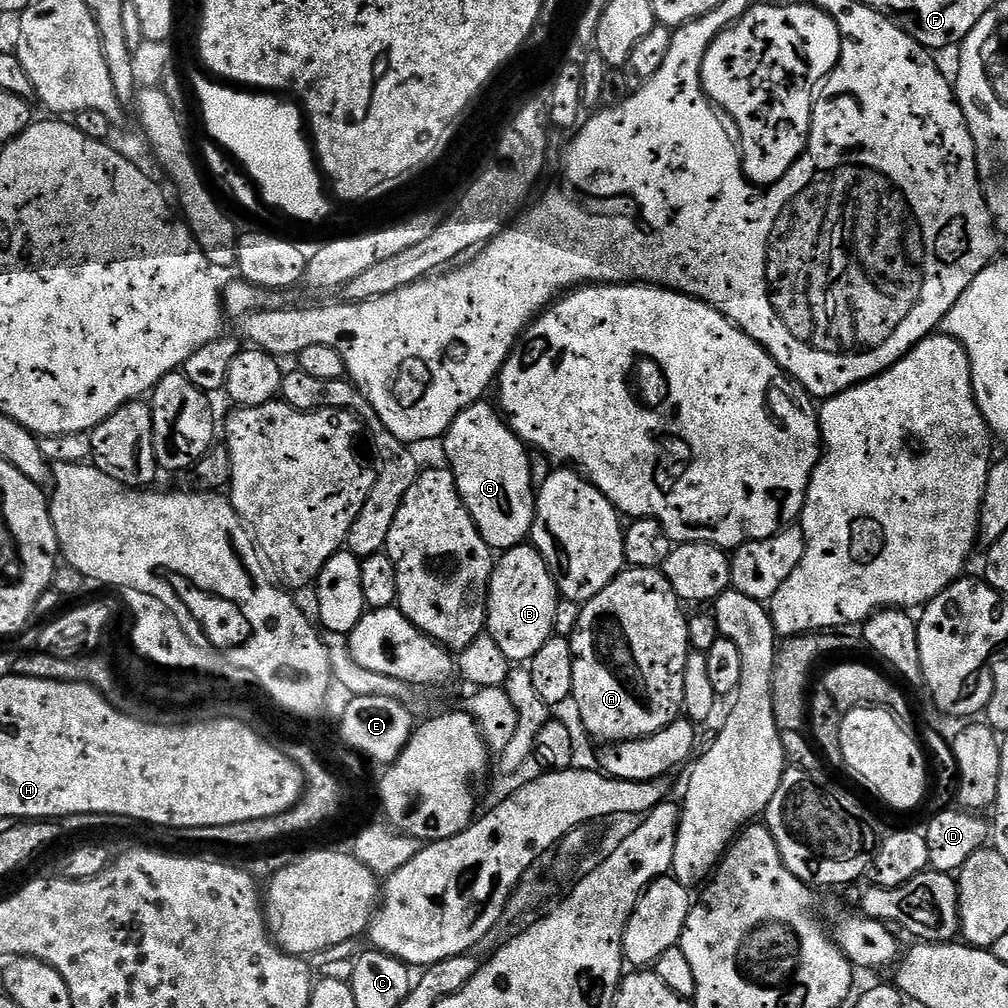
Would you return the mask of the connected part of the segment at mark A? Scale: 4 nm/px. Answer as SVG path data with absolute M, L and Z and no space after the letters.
M625 567L619 576L615 576L605 588L600 591L593 600L587 601L581 607L580 617L576 623L576 629L572 631L570 643L572 645L572 661L574 662L574 686L570 697L571 703L576 703L580 711L580 720L584 728L592 736L604 740L600 742L619 742L621 740L641 740L644 736L652 736L658 730L667 728L681 715L684 699L682 698L682 682L686 670L686 658L690 651L688 643L689 617L684 616L682 601L674 594L668 579L664 577L663 571L655 568L633 568Z

